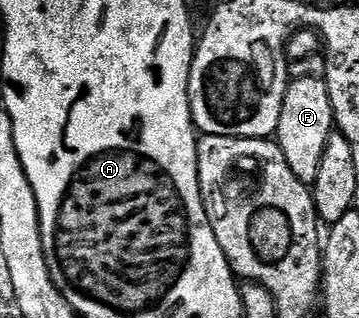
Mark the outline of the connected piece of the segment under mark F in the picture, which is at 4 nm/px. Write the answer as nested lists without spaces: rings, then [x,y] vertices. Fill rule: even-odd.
[[[326,78],[296,79],[287,85],[284,92],[284,104],[280,108],[280,120],[276,131],[278,147],[284,152],[284,160],[292,172],[301,182],[312,184],[316,180],[316,172],[320,172],[320,156],[324,156],[324,144],[328,144],[328,136],[335,133],[336,123],[334,120],[334,102],[326,87]]]

